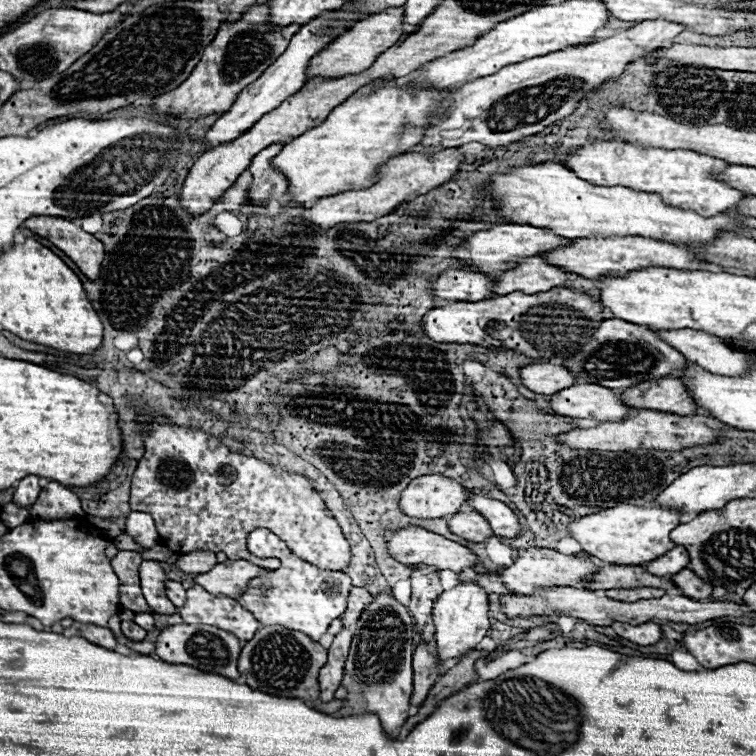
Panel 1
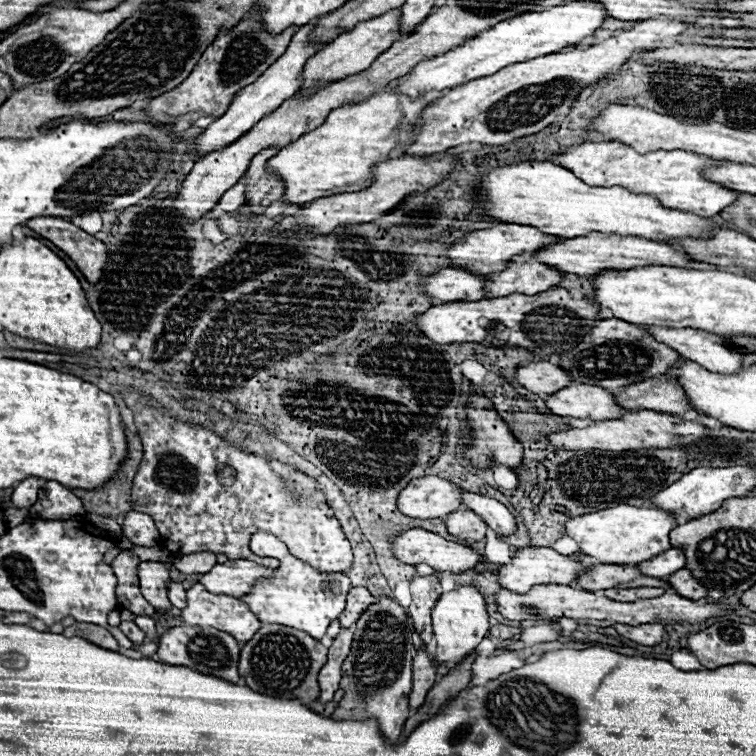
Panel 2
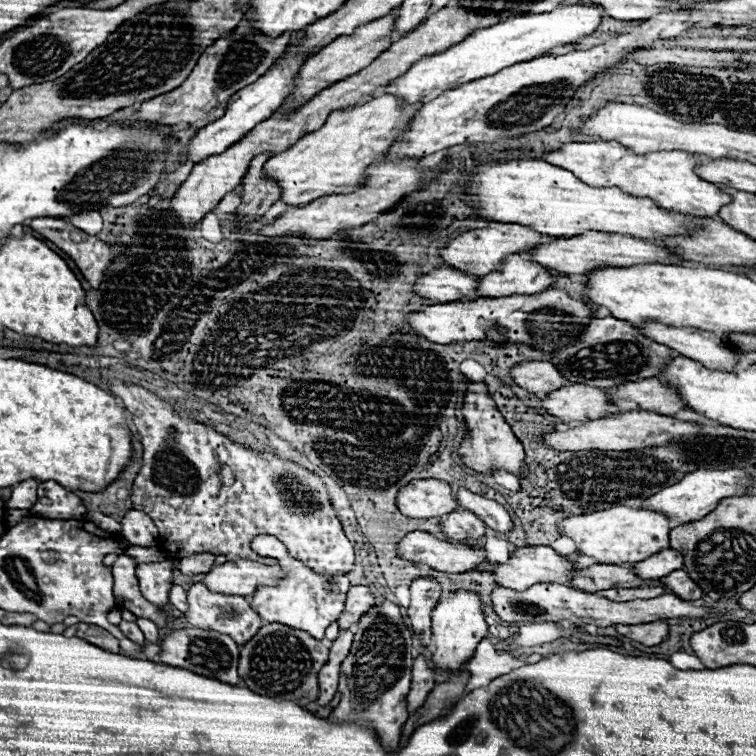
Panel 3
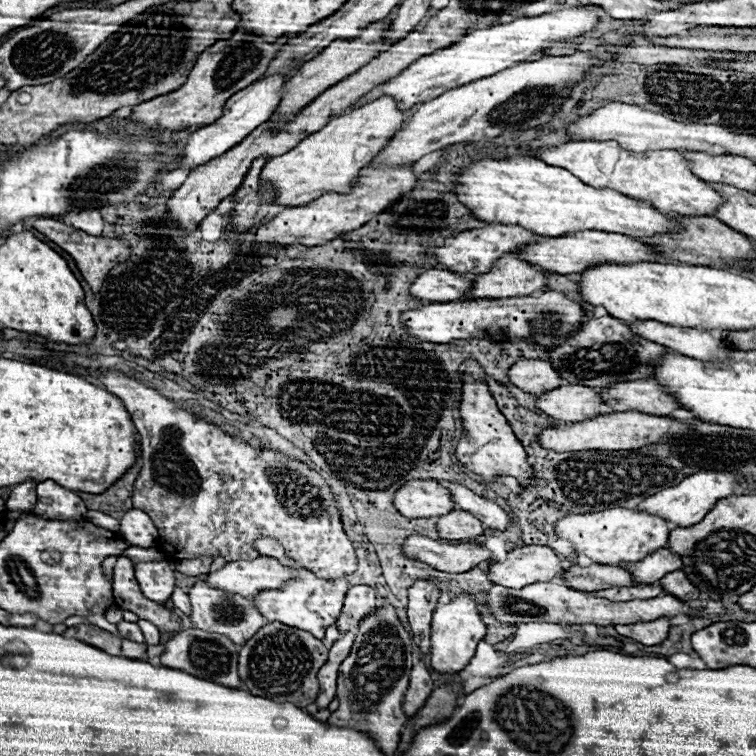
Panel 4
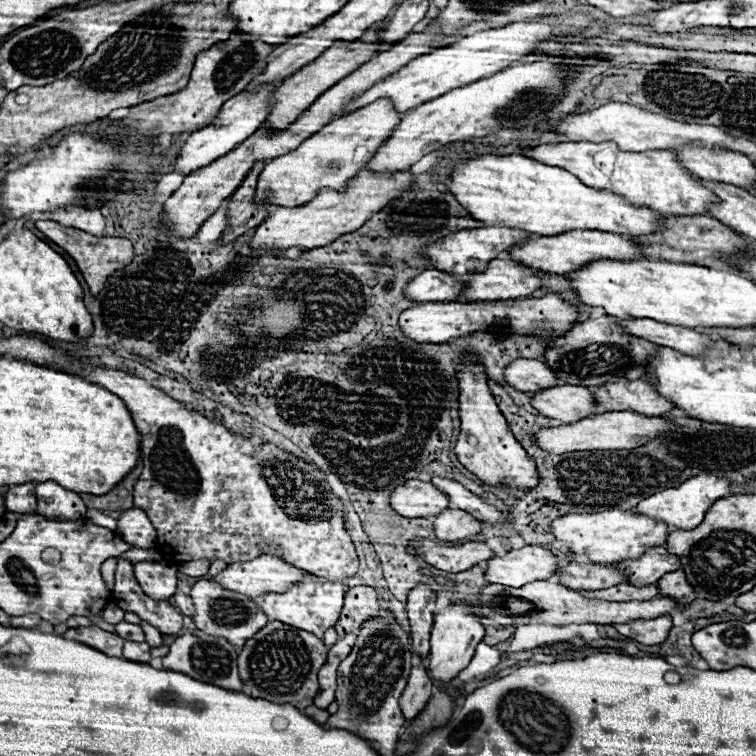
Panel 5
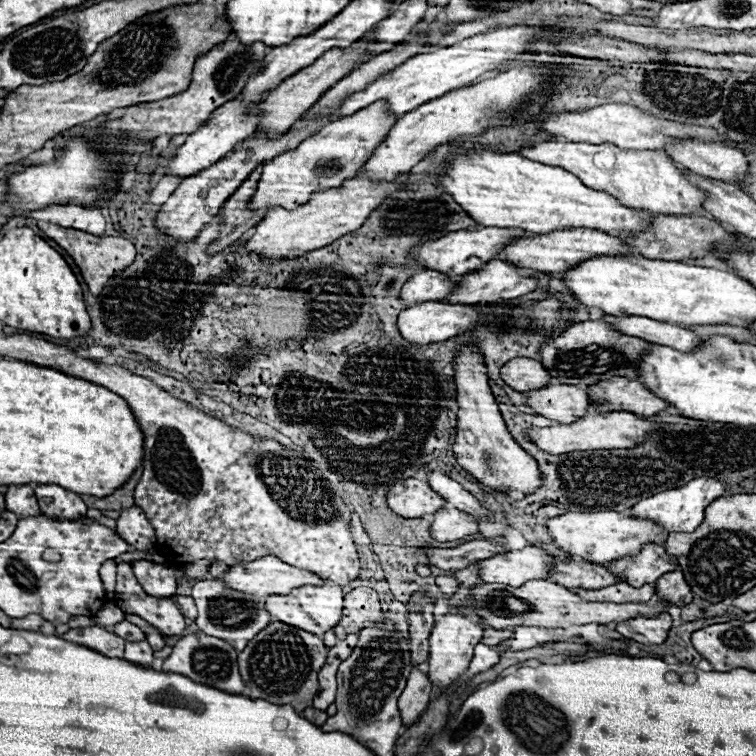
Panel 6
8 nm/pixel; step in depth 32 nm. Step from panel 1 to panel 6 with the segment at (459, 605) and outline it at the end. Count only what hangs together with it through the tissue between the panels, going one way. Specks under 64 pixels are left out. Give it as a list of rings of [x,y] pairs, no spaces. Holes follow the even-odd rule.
[[[448,612],[446,616],[442,616],[430,634],[430,670],[428,670],[428,678],[432,680],[432,684],[438,688],[436,692],[444,692],[470,664],[472,654],[474,654],[474,646],[482,640],[482,626],[470,618],[466,618],[462,612]]]

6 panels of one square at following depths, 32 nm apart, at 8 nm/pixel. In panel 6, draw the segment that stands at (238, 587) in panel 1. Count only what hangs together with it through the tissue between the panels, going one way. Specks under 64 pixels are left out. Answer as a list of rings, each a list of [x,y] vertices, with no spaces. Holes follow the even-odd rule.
[[[262,556],[250,564],[234,564],[218,580],[222,580],[228,588],[252,596],[268,596],[272,592],[286,594],[304,584],[326,584],[326,580],[310,570],[290,566],[276,556]]]

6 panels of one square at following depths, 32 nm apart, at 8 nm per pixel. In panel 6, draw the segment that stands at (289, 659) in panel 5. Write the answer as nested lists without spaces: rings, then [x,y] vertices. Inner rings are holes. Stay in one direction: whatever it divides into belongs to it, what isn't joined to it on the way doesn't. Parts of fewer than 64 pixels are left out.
[[[270,622],[248,646],[238,654],[240,676],[246,684],[250,698],[264,698],[274,704],[292,704],[298,712],[312,706],[312,698],[318,692],[318,670],[326,662],[326,646],[322,640],[300,628]]]

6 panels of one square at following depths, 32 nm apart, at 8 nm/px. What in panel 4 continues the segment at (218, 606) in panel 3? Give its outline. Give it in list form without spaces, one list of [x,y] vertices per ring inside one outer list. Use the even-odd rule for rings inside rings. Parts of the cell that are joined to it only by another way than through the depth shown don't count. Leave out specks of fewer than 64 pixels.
[[[196,582],[190,592],[190,604],[192,604],[192,612],[190,612],[190,622],[206,632],[218,632],[218,634],[226,634],[234,644],[244,646],[246,640],[250,640],[250,636],[254,636],[264,624],[266,620],[262,618],[262,614],[254,608],[250,598],[238,596],[238,594],[228,594],[222,590],[214,590],[208,588],[206,582]]]

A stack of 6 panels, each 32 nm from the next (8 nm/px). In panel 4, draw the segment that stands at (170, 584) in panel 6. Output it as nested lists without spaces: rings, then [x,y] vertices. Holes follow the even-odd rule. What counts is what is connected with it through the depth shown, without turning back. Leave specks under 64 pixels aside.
[[[140,562],[136,564],[136,578],[148,600],[166,604],[174,590],[174,562]]]

